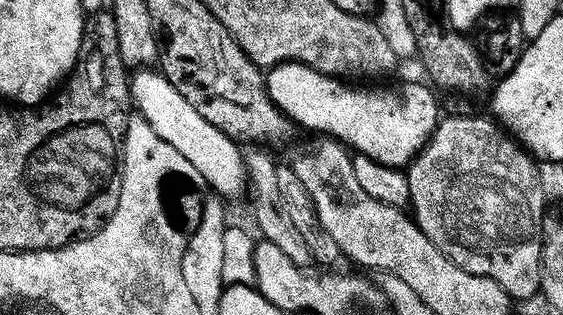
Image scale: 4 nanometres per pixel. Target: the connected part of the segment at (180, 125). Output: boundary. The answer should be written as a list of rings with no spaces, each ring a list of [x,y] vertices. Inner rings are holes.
[[[156,69],[137,70],[130,79],[130,99],[154,133],[158,133],[162,141],[174,145],[174,149],[190,161],[193,172],[197,176],[200,174],[217,196],[245,194],[246,174],[241,148],[229,135],[210,125],[210,121],[206,121],[206,117],[202,117],[202,113],[198,113],[198,109],[194,109],[194,105],[170,85],[163,73]]]

